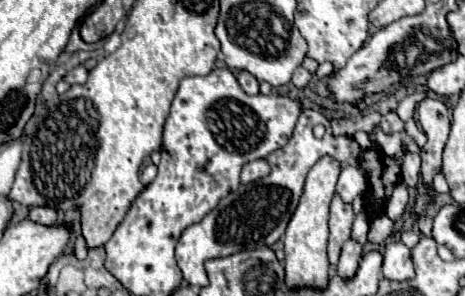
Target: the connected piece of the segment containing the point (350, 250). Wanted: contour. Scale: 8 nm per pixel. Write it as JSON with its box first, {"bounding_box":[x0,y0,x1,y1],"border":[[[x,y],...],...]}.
{"bounding_box":[338,238,362,278],"border":[[[348,238],[342,246],[342,256],[338,262],[338,274],[342,278],[352,278],[356,274],[358,262],[362,258],[362,244],[358,244],[354,238]]]}

